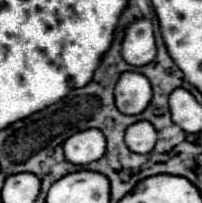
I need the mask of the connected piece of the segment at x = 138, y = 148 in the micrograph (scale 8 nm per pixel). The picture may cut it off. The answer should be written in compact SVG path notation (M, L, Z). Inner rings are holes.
M136 122L126 130L126 146L136 154L148 154L158 140L158 132L150 122Z

